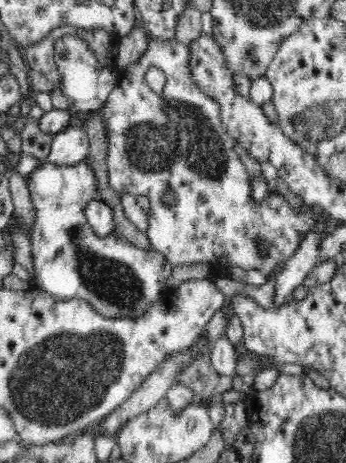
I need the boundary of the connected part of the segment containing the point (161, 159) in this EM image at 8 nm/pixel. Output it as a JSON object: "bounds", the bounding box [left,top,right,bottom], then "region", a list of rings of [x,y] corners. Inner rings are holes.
{"bounds":[101,35,317,279],"region":[[[152,35],[147,44],[147,51],[141,55],[141,63],[145,65],[127,65],[121,69],[118,83],[101,108],[101,119],[110,144],[107,155],[109,188],[119,195],[149,197],[147,238],[156,251],[165,255],[165,260],[172,267],[209,264],[215,268],[221,264],[237,266],[243,270],[259,269],[266,279],[271,274],[279,274],[299,249],[305,233],[309,233],[309,229],[315,229],[317,220],[313,209],[303,207],[296,210],[294,205],[275,190],[261,203],[254,201],[251,177],[238,157],[234,141],[231,141],[225,125],[222,125],[217,100],[205,95],[189,79],[189,46],[175,38],[167,40]],[[149,67],[159,67],[166,75],[161,95],[153,92],[145,83],[143,71],[147,71]],[[166,189],[175,198],[171,207],[165,207],[162,201]],[[261,239],[270,243],[265,258],[257,254],[255,249],[257,241]]]}

